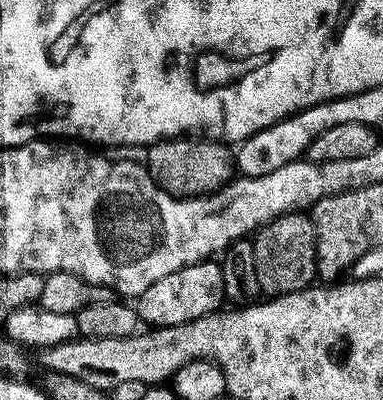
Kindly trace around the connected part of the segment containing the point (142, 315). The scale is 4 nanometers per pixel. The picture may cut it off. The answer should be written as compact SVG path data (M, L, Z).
M208 259L203 260L201 264L176 270L160 278L160 282L152 282L152 286L144 290L144 294L137 296L136 309L138 319L143 325L167 328L217 312L223 307L225 300L221 263Z

